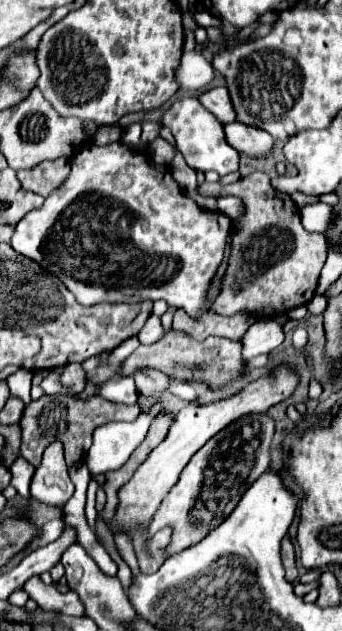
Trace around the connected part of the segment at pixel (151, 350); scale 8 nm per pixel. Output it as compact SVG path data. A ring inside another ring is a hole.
M169 330L159 342L139 346L129 358L119 364L119 376L133 376L137 370L155 368L167 374L173 380L181 382L205 382L211 390L221 390L225 384L241 380L245 376L245 360L241 356L243 342L229 340L221 336L209 336L203 342L197 342L181 330Z

